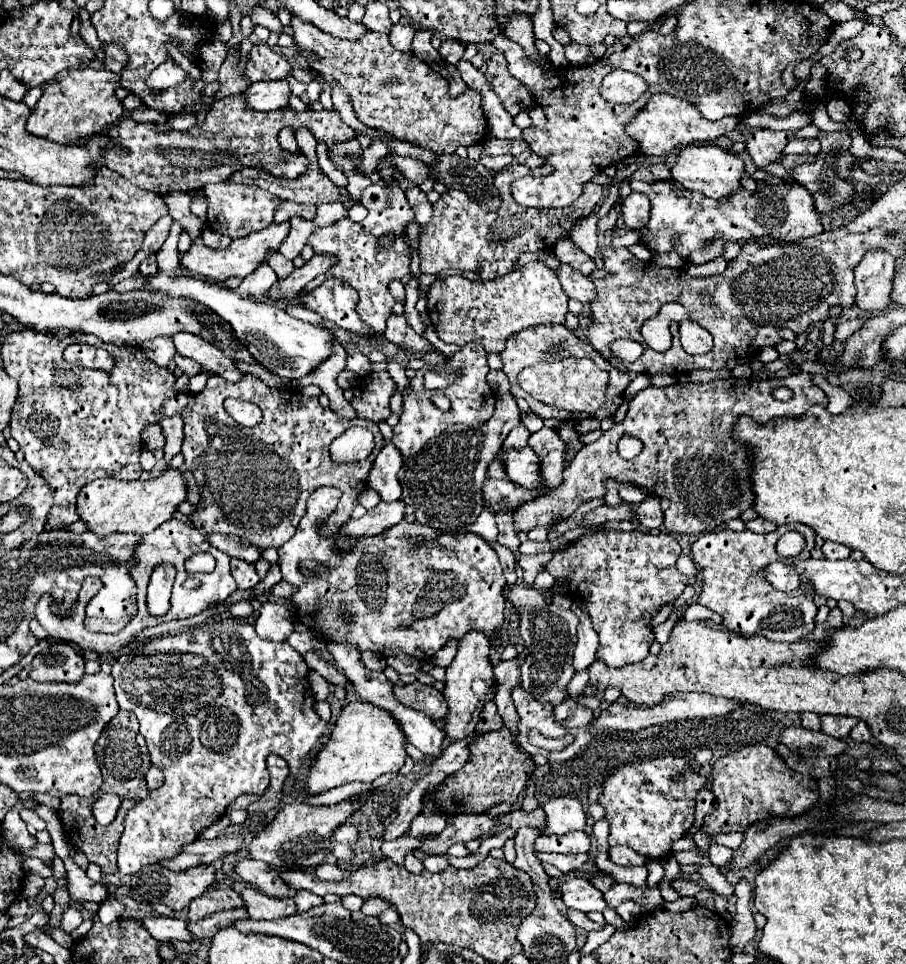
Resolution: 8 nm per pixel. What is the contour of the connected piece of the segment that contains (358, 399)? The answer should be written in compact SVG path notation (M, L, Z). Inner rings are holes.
M389 372L363 376L363 380L359 380L357 384L355 398L351 402L353 408L357 410L357 418L365 418L373 422L387 420L387 416L391 414L389 398L393 392L395 392L395 384Z

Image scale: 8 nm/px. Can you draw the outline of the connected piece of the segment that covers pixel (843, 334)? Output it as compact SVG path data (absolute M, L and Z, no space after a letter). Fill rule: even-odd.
M855 318L855 320L847 320L847 322L839 324L837 330L835 330L835 338L837 340L847 340L857 328L861 328L861 324L865 324L865 318Z

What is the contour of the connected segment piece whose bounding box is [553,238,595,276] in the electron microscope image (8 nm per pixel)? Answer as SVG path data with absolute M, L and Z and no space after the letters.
M571 238L561 240L561 244L557 244L557 248L553 248L553 252L557 254L557 258L561 262L571 264L575 270L579 270L585 276L589 276L595 270L595 260L589 258Z

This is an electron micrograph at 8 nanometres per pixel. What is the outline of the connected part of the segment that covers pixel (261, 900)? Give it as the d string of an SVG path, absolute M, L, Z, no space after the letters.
M245 886L239 892L239 896L245 902L249 918L255 918L255 920L275 920L275 918L291 916L297 912L293 900L275 900L249 886Z

